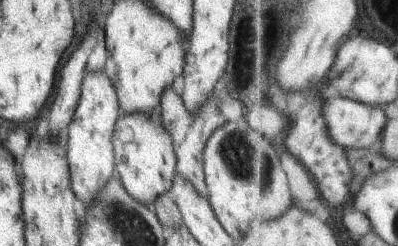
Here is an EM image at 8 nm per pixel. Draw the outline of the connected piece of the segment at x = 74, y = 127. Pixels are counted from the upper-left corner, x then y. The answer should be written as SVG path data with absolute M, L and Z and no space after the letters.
M104 70L92 71L83 76L79 89L79 98L66 134L66 162L70 188L75 198L86 205L92 204L96 190L102 190L110 176L115 174L111 138L120 110L115 90Z

